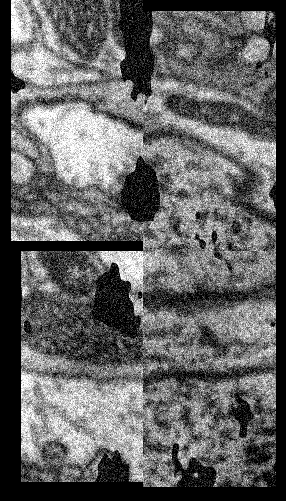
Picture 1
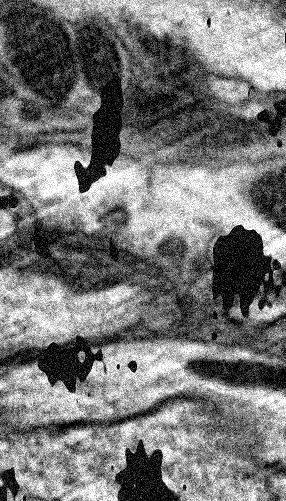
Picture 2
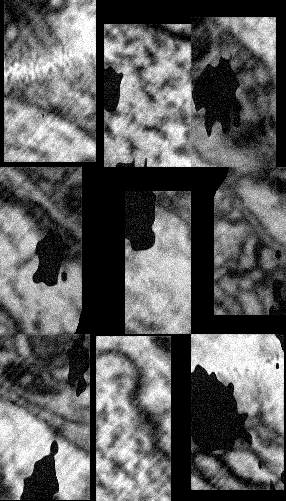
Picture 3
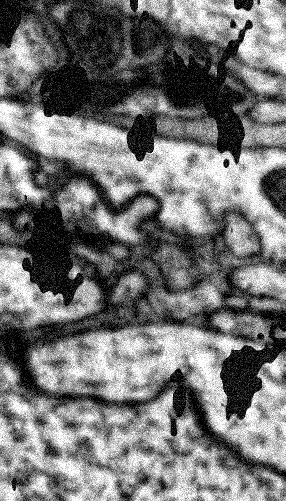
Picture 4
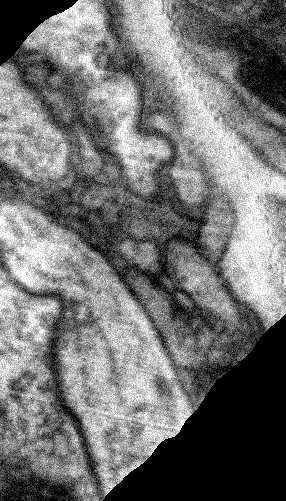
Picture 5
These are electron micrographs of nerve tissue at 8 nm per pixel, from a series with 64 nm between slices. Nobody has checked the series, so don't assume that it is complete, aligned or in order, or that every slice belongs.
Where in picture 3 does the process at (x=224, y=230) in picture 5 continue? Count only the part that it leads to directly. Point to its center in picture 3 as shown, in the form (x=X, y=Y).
(x=245, y=398)

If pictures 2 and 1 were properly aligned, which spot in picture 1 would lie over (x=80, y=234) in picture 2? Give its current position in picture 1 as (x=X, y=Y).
(x=96, y=189)

